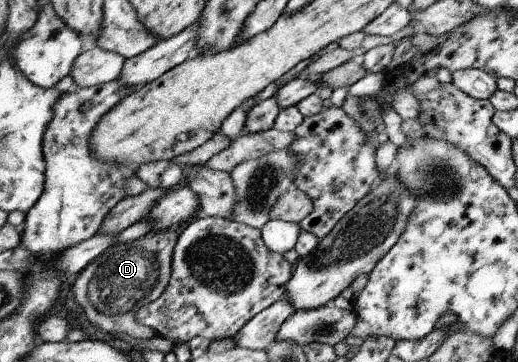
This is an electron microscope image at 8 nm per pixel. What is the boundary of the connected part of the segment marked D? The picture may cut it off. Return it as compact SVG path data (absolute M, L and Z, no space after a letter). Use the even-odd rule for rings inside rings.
M171 228L159 232L147 232L141 237L122 244L113 244L95 256L80 272L70 280L73 299L83 310L89 323L97 325L103 333L125 333L135 339L149 339L155 332L147 326L139 325L135 312L143 305L151 303L163 291L170 278L170 257L179 229Z

